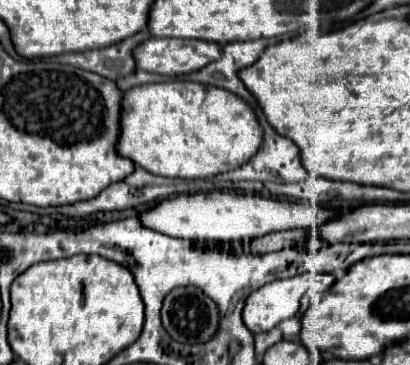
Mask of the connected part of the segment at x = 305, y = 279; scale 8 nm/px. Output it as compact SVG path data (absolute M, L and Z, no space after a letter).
M301 274L295 278L287 278L287 280L275 280L271 284L265 284L263 288L255 290L249 294L249 298L245 300L245 308L243 308L243 322L245 326L257 334L257 332L267 332L271 328L275 328L281 320L291 318L297 314L299 310L299 302L303 298L305 292L325 292L331 284L335 282L333 274Z

